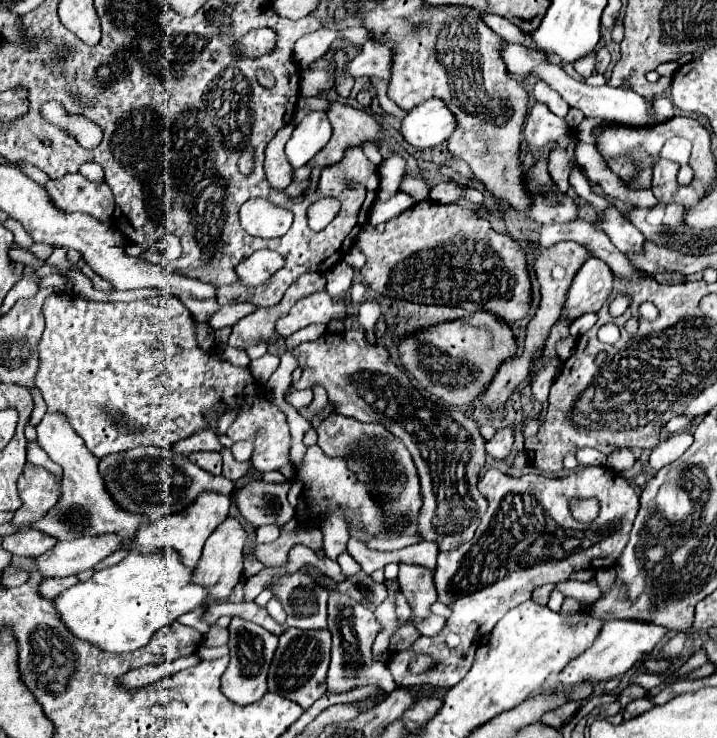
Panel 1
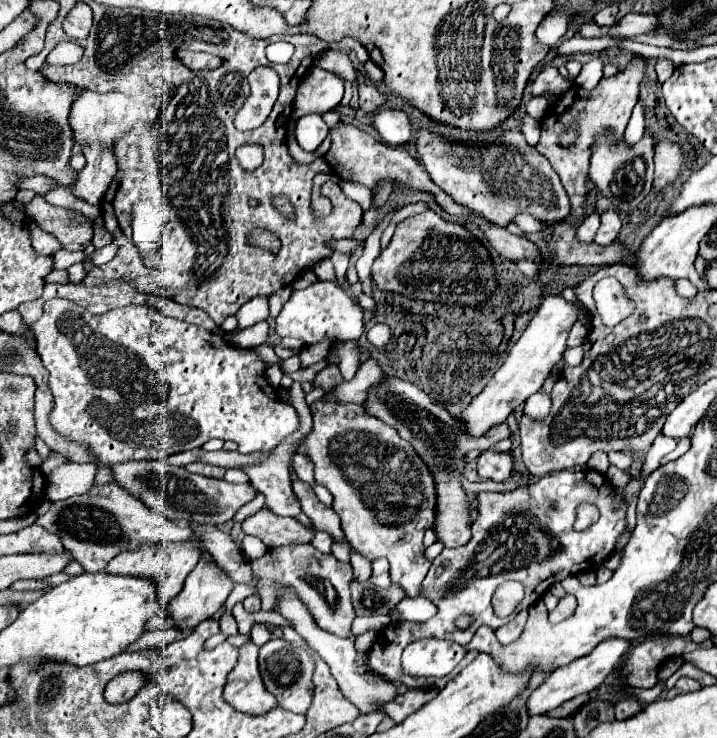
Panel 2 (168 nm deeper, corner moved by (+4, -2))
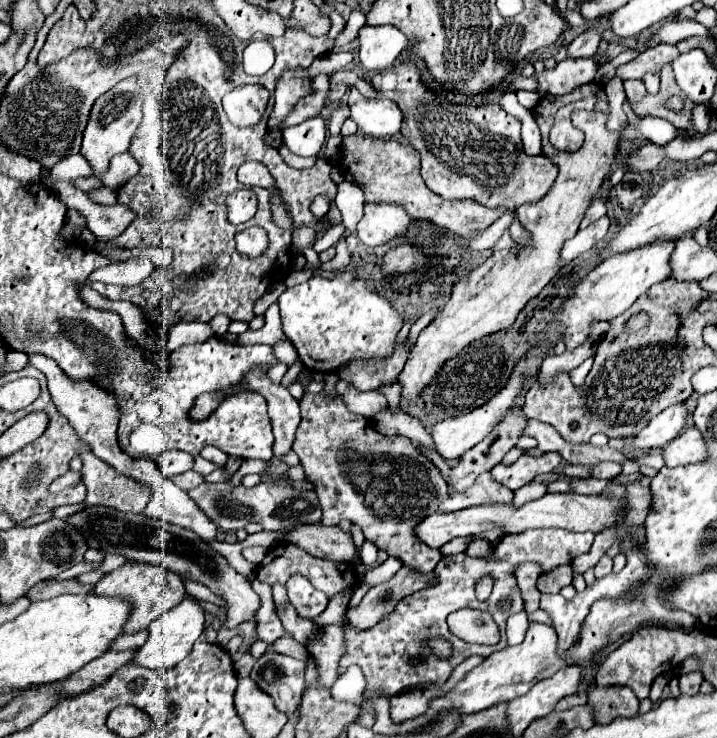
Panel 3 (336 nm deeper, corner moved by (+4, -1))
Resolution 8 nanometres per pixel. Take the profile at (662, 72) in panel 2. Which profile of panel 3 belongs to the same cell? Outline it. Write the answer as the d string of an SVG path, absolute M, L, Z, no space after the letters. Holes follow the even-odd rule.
M659 44L657 48L651 48L643 54L639 54L633 62L623 64L617 68L617 76L621 80L631 80L631 78L641 78L645 72L661 72L661 66L675 60L679 56L677 46L669 44Z

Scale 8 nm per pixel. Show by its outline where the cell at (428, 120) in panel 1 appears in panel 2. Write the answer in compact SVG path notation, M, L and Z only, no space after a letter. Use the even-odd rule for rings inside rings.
M383 109L373 117L373 127L379 131L381 139L389 145L403 147L411 141L411 133L417 129L411 123L411 117L403 109Z

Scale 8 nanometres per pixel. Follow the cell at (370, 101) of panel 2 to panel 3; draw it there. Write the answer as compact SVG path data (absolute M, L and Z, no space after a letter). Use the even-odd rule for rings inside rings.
M403 62L391 70L377 72L371 84L379 92L379 98L389 98L401 108L403 112L401 134L421 154L421 176L425 184L433 192L437 192L437 196L445 200L469 198L487 208L507 206L515 210L521 204L541 200L553 186L557 176L557 166L549 162L545 156L527 156L525 152L521 152L523 150L519 138L521 122L511 114L507 114L499 104L485 102L481 106L473 106L473 104L453 104L449 100L443 100L423 84L421 74L413 62Z

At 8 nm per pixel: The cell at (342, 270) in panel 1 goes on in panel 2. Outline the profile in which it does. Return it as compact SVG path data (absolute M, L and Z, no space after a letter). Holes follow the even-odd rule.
M323 259L321 263L317 263L313 271L317 273L317 277L319 277L321 281L335 281L335 269L333 269L331 259Z

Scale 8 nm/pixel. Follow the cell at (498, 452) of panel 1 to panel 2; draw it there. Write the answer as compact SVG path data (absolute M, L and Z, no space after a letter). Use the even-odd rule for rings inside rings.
M487 449L477 457L477 473L481 479L505 481L511 475L511 467L513 467L511 453L499 453Z

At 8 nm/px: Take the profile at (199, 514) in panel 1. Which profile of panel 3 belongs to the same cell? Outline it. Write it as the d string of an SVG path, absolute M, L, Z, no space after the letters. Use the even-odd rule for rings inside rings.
M131 562L107 574L95 584L93 592L97 592L97 596L119 596L131 602L131 614L129 620L125 622L123 634L135 634L149 628L153 620L175 608L185 598L185 586L179 574L173 574L157 564L143 564L143 562Z

